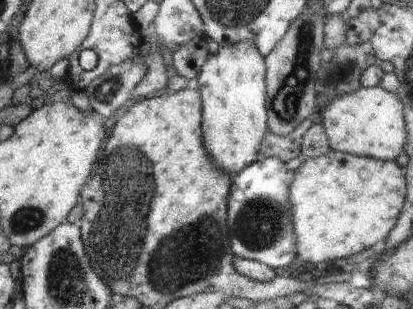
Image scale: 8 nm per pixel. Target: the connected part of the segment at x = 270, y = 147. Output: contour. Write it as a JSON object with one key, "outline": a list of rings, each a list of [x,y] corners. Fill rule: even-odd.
{"outline":[[[313,117],[304,119],[289,135],[278,136],[267,130],[261,141],[258,155],[262,158],[277,158],[283,163],[300,157],[301,143],[305,132],[313,125]]]}

